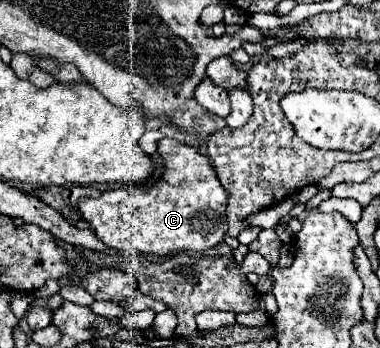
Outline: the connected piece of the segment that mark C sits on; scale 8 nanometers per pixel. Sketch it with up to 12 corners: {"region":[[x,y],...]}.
{"region":[[161,139],[151,185],[79,199],[121,254],[205,251],[227,193],[195,147]]}

